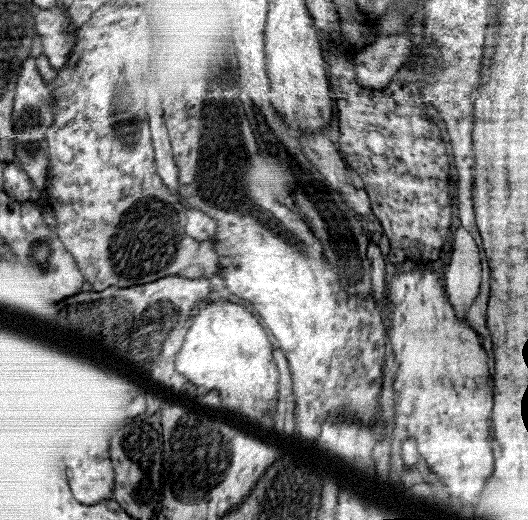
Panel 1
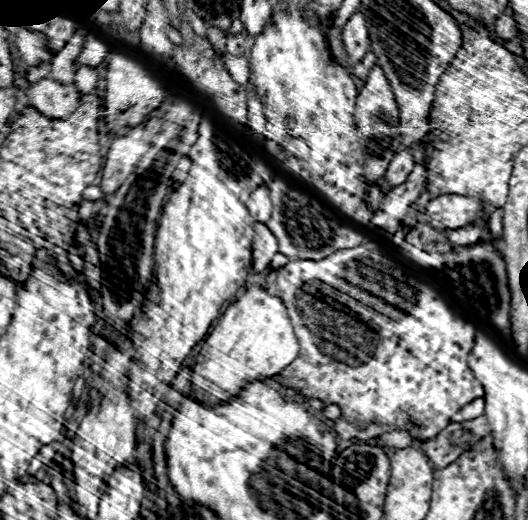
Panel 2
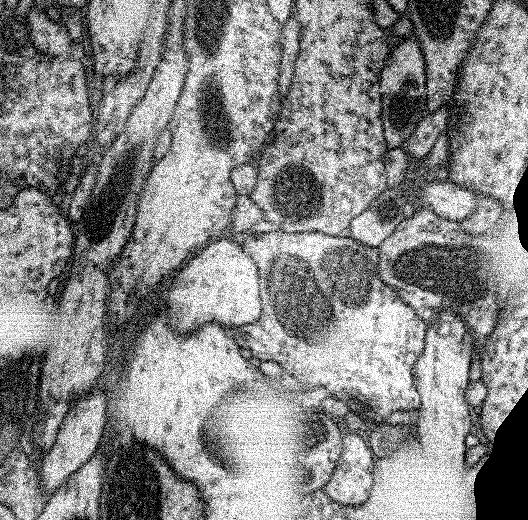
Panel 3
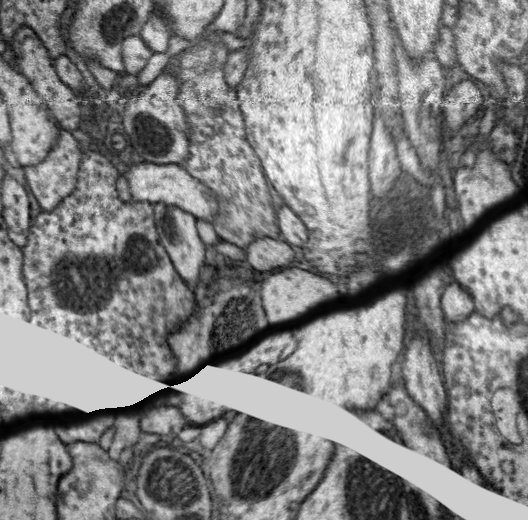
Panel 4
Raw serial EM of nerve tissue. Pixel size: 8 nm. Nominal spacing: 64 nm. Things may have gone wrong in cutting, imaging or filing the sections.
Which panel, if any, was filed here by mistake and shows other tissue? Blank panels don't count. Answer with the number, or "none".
none

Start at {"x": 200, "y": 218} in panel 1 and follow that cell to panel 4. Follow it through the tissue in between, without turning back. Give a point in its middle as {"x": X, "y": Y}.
{"x": 291, "y": 227}

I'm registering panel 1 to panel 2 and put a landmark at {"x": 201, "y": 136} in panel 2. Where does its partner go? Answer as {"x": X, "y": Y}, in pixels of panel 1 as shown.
{"x": 255, "y": 151}

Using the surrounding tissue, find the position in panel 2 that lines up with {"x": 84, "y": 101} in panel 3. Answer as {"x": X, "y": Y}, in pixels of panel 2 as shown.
{"x": 92, "y": 148}

